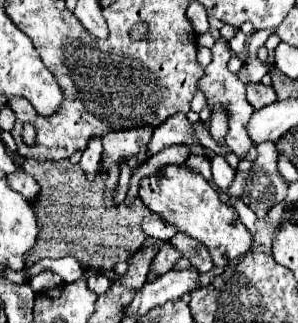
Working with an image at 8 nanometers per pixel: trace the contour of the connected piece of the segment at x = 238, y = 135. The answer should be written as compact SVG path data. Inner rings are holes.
M219 39L219 41L213 45L213 49L211 49L211 51L213 51L213 61L205 67L205 75L203 75L203 79L199 79L197 87L199 87L199 91L203 91L203 95L205 95L207 105L209 105L211 111L215 111L217 107L223 107L223 109L227 111L229 131L227 131L225 143L231 147L231 151L233 151L239 159L245 159L245 153L253 147L253 143L251 143L245 127L247 127L247 123L249 123L249 119L251 119L251 113L253 113L255 109L253 109L253 107L247 103L247 99L245 99L245 85L243 85L243 81L227 69L227 63L229 63L229 59L231 59L231 51L229 51L229 47L227 47L225 43L227 43L225 39Z

